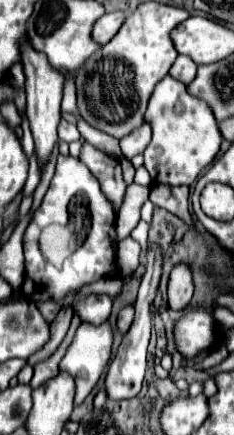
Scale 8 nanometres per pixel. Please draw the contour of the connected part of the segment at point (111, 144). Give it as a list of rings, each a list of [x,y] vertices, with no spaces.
[[[78,119],[76,127],[78,127],[82,139],[88,141],[90,145],[94,145],[96,149],[108,153],[108,155],[114,157],[114,159],[120,159],[120,157],[122,157],[122,153],[120,153],[120,145],[118,145],[118,139],[114,139],[112,135],[106,135],[106,133],[102,133],[102,131],[90,127],[84,119]]]

